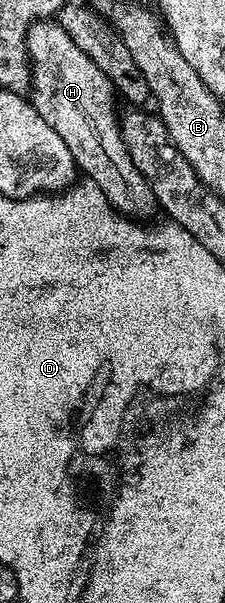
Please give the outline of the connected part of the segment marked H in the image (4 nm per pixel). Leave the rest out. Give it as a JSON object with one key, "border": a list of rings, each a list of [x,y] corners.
{"border":[[[41,21],[28,28],[28,57],[32,60],[32,107],[42,117],[42,121],[46,121],[46,125],[50,125],[50,129],[54,129],[54,133],[58,133],[58,137],[66,141],[66,149],[70,149],[77,168],[96,182],[97,192],[105,195],[120,214],[129,217],[150,214],[154,210],[151,185],[135,167],[124,144],[118,111],[116,115],[116,107],[112,104],[112,82],[108,80],[106,73],[102,73],[102,69],[98,69],[98,65],[94,65],[94,61],[90,61],[90,57],[86,57],[86,53],[82,53],[82,49],[78,49],[74,41],[70,41],[66,29],[62,29],[56,21]]]}

